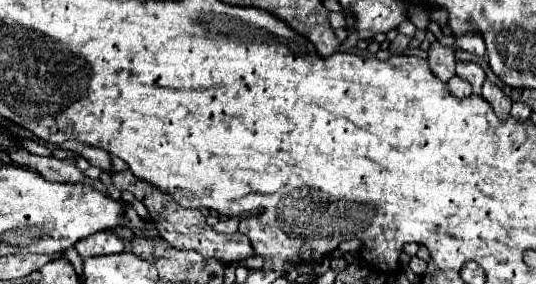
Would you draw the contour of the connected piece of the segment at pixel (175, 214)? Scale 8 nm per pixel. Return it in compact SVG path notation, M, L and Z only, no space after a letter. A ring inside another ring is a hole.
M131 171L113 173L113 185L119 191L133 193L147 207L147 211L153 217L153 221L157 221L163 239L169 241L173 247L177 247L177 249L193 249L193 251L199 251L205 257L219 257L223 261L245 261L247 257L253 257L253 247L249 245L249 237L245 237L241 233L223 235L223 233L213 231L207 225L207 221L205 221L205 217L203 217L201 211L181 207L179 203L173 201L171 195L155 189L155 185L149 185L145 181L139 181Z

